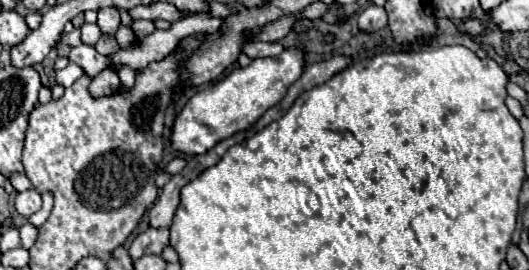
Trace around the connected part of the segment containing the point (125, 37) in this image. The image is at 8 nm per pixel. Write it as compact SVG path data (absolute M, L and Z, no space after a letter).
M120 25L120 29L116 31L116 41L118 41L118 45L120 45L122 49L126 49L126 47L134 45L138 39L136 39L136 35L134 35L134 31L132 31L130 27Z

